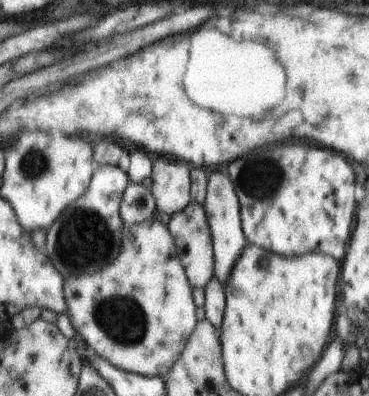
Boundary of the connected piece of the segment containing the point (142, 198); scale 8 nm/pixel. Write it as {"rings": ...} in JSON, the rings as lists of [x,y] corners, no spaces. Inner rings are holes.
{"rings":[[[130,182],[120,205],[121,219],[124,224],[138,225],[142,221],[152,220],[156,211],[157,206],[151,189],[141,183]]]}

